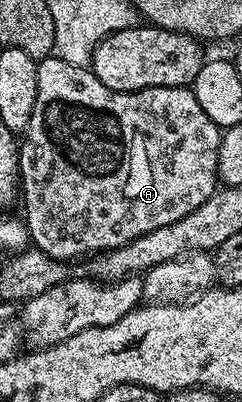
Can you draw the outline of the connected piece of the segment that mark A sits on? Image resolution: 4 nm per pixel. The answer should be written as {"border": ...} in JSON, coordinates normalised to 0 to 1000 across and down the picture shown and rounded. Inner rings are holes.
{"border":[[[231,137],[186,139],[178,149],[153,157],[157,174],[157,234],[140,244],[140,274],[124,284],[124,303],[107,321],[107,341],[116,348],[87,346],[74,358],[74,386],[83,393],[83,453],[79,475],[91,480],[91,507],[99,498],[99,527],[91,545],[116,565],[116,580],[128,587],[128,604],[145,609],[161,624],[182,627],[207,642],[252,652],[285,652],[310,637],[347,637],[360,627],[376,632],[409,632],[446,627],[463,617],[500,617],[504,609],[537,604],[554,592],[570,592],[587,582],[620,582],[620,572],[653,572],[653,562],[702,562],[702,552],[736,552],[736,542],[769,542],[769,532],[785,532],[802,522],[818,522],[818,512],[835,512],[835,502],[851,502],[888,478],[901,475],[901,383],[909,381],[909,343],[917,321],[884,303],[868,303],[868,291],[851,286],[851,274],[835,274],[835,264],[818,264],[818,244],[798,234],[789,216],[756,219],[591,219],[566,229],[492,229],[488,224],[455,224],[455,214],[438,214],[421,204],[405,204],[405,194],[380,179],[376,167],[343,169],[339,164],[306,164],[289,154],[256,154],[256,144]]]}

